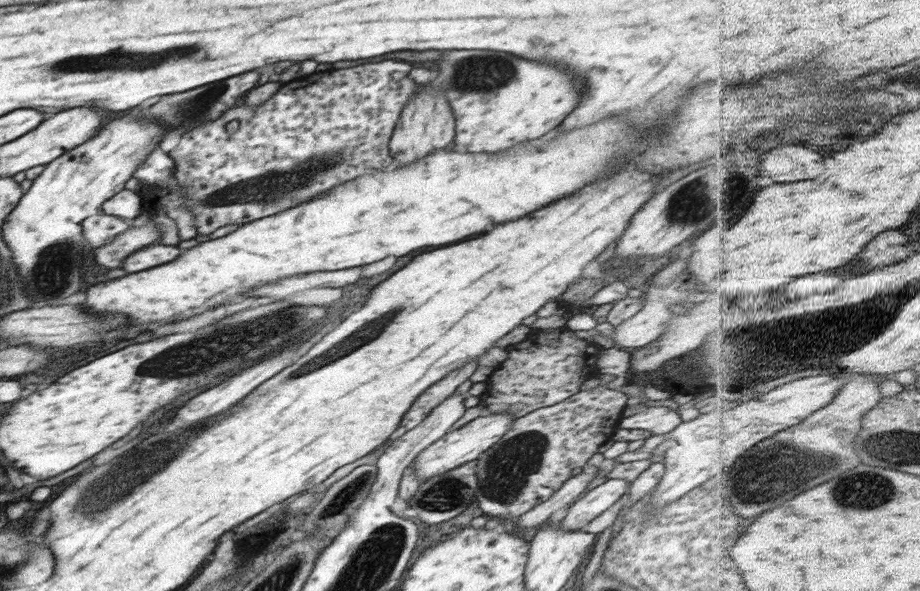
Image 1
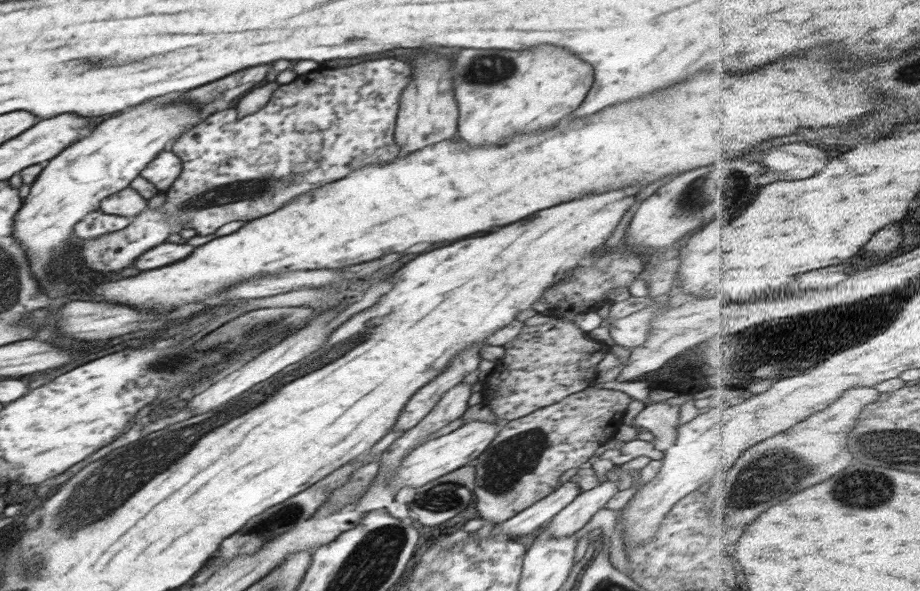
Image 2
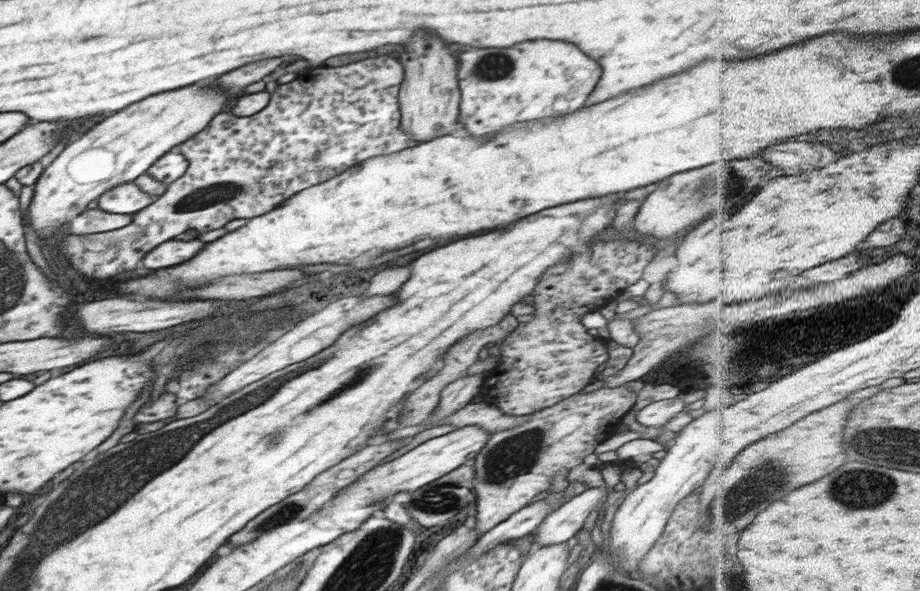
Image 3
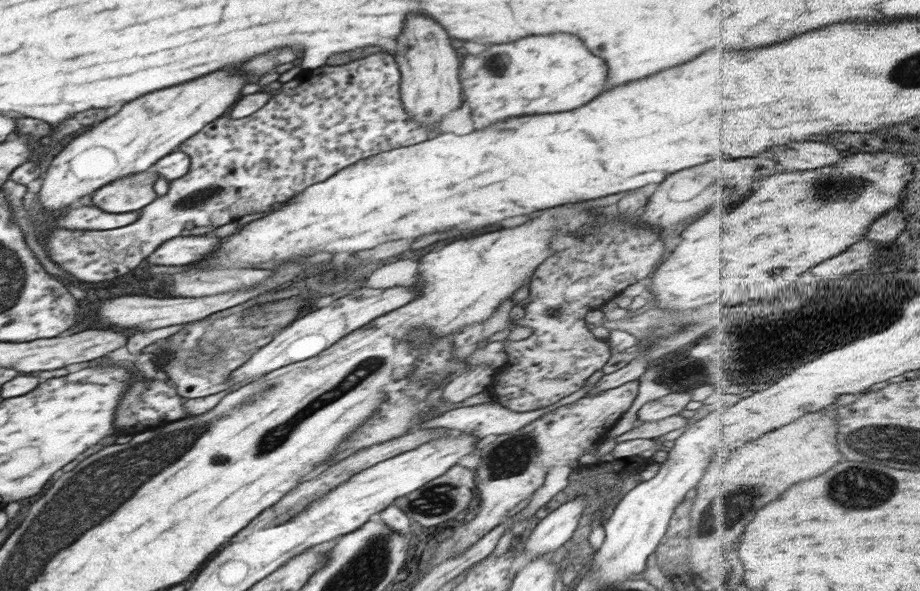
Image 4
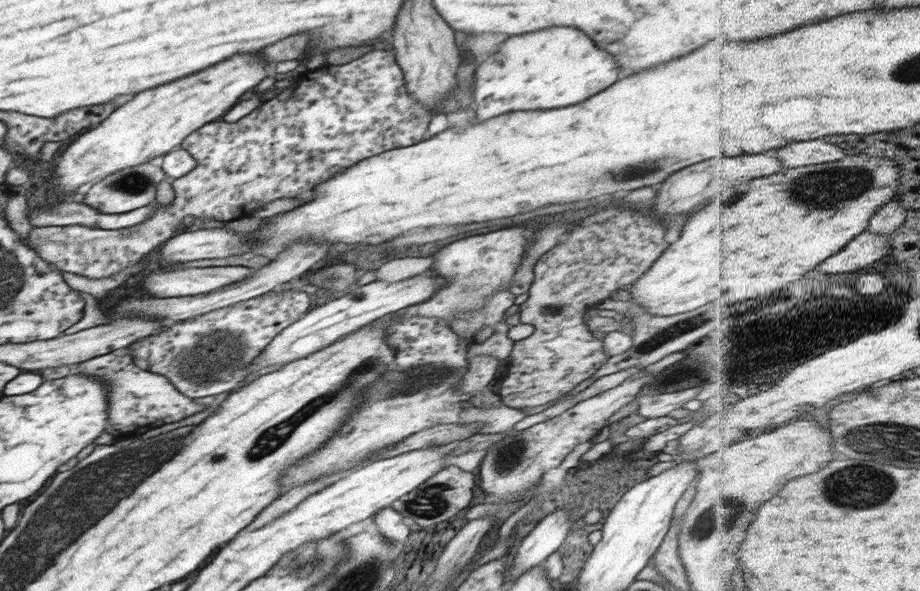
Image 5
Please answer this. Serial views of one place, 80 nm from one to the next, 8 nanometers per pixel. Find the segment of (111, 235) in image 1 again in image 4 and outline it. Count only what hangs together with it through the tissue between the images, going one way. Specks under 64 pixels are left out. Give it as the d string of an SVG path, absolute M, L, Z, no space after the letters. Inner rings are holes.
M75 205L66 216L56 216L54 221L58 228L70 230L112 230L113 228L128 227L139 219L141 210L112 214L104 212L101 208L85 205Z

